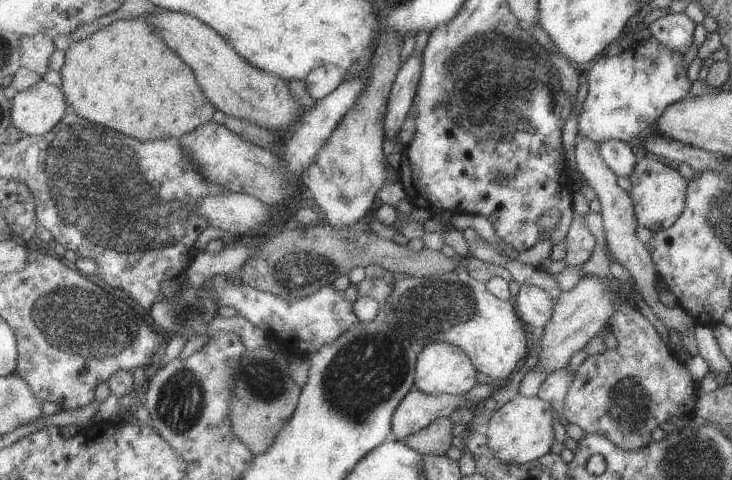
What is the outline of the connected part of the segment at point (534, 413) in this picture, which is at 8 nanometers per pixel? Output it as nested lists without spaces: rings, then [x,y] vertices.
[[[519,394],[499,411],[494,412],[485,429],[489,436],[486,446],[508,464],[526,464],[552,453],[556,444],[556,412],[555,406],[540,396],[527,397]]]

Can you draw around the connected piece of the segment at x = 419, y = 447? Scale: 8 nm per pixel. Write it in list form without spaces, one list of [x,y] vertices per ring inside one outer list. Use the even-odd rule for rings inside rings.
[[[442,417],[403,441],[423,455],[445,455],[454,446],[456,425],[451,417]]]

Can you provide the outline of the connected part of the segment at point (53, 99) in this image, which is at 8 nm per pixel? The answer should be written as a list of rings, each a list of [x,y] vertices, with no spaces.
[[[42,79],[14,97],[13,124],[27,135],[46,136],[65,119],[70,107],[63,87]]]

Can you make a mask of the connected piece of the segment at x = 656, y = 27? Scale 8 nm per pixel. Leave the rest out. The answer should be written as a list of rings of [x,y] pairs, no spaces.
[[[680,12],[655,20],[649,29],[652,36],[671,48],[672,52],[678,51],[686,54],[694,42],[696,25],[686,13]]]

